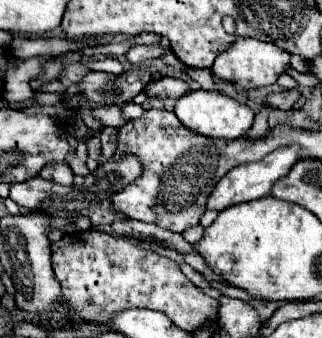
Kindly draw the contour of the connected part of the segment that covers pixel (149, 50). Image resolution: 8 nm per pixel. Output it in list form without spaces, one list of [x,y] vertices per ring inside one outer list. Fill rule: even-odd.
[[[160,43],[156,45],[138,45],[138,47],[132,47],[128,53],[126,53],[126,59],[134,65],[140,65],[148,59],[158,59],[164,55],[164,49]]]

